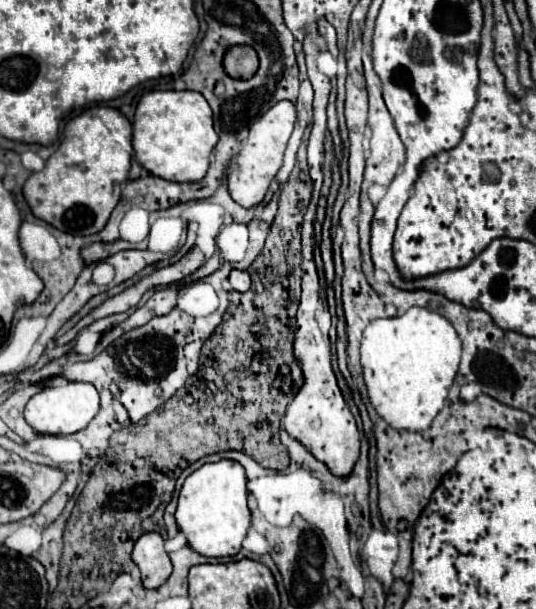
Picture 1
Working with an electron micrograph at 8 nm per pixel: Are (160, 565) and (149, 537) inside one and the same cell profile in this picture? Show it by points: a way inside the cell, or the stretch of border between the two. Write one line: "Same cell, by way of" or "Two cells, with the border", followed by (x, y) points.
Same cell, by way of (149, 553)

